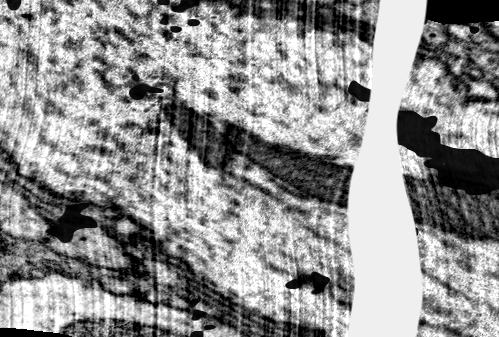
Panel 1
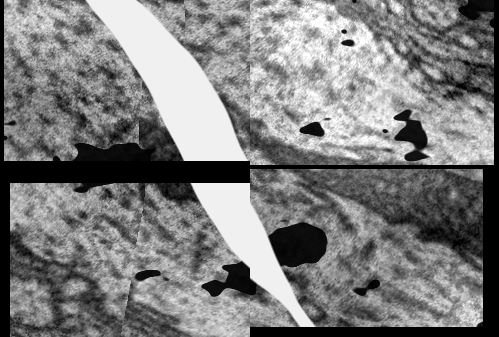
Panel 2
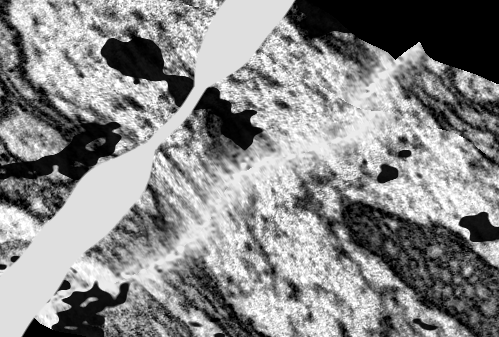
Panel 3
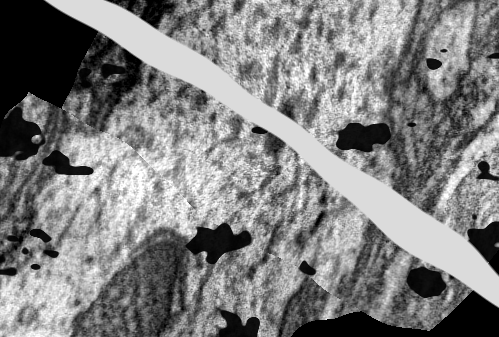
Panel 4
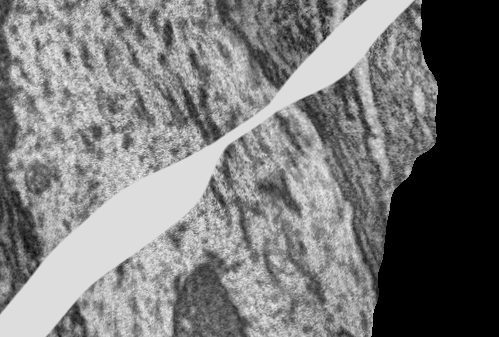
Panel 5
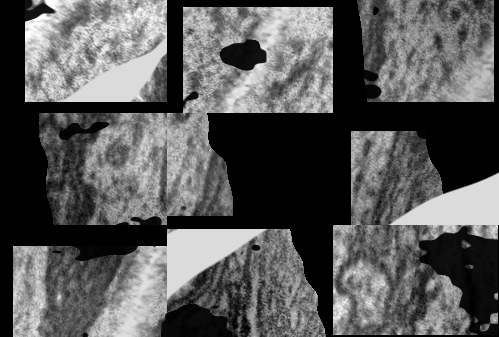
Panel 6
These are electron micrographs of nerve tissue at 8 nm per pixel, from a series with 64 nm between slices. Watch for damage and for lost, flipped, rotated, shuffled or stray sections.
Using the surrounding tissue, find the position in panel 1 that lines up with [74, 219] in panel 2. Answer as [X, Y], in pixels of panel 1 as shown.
[103, 161]

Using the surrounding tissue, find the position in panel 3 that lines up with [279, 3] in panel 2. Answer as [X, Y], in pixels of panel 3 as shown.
[293, 40]

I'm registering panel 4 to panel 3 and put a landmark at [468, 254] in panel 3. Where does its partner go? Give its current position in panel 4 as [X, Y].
[88, 315]

